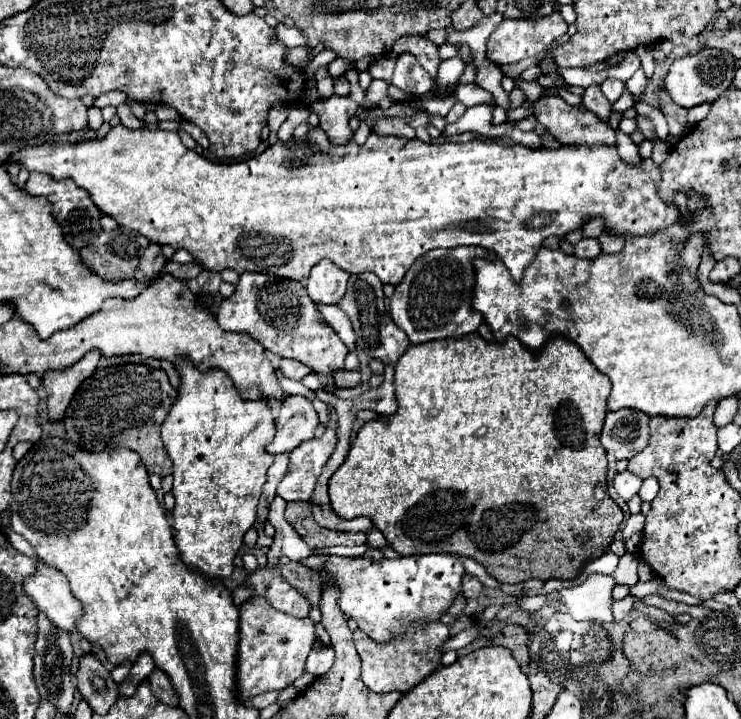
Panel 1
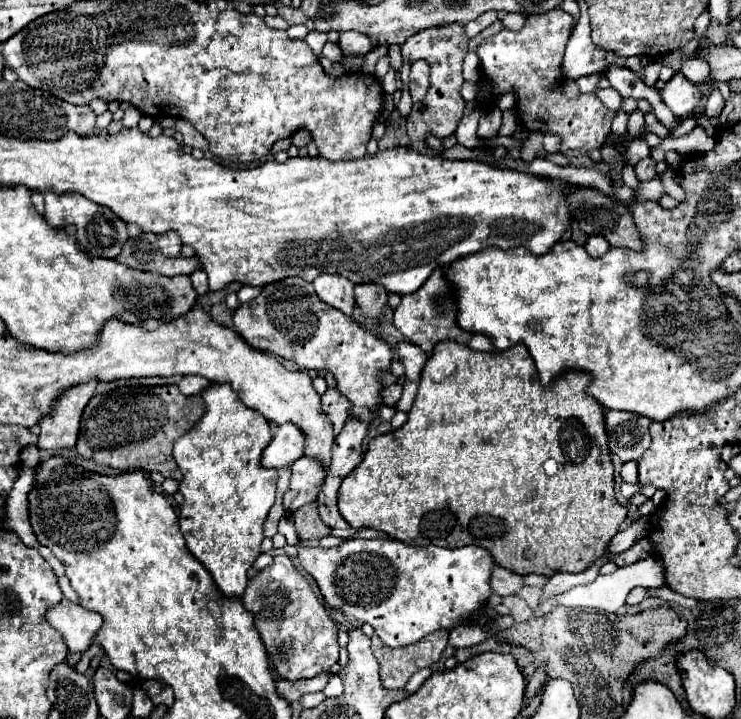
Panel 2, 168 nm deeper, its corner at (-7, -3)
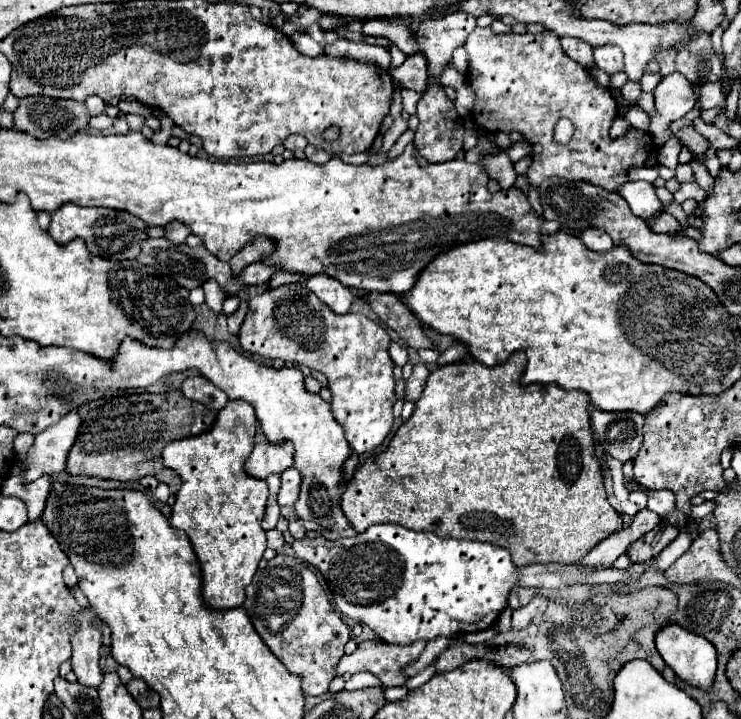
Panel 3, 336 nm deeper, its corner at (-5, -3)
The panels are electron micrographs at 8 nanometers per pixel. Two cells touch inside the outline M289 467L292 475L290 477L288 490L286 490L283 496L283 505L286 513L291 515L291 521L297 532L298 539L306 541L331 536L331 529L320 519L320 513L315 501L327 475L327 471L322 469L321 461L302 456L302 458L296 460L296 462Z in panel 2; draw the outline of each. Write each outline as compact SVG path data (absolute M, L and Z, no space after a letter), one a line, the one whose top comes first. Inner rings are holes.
M302 456L289 467L292 472L290 485L283 496L283 505L287 514L317 500L327 475L327 471L322 469L321 461L306 456Z
M316 501L291 513L291 521L299 540L316 540L331 536L331 529L320 519Z

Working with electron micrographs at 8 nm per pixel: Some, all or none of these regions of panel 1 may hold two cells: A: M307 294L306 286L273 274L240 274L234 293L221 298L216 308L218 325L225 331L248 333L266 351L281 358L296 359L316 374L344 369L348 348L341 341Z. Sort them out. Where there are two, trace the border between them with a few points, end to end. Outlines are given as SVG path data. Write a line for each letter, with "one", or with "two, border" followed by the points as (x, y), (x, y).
A: one

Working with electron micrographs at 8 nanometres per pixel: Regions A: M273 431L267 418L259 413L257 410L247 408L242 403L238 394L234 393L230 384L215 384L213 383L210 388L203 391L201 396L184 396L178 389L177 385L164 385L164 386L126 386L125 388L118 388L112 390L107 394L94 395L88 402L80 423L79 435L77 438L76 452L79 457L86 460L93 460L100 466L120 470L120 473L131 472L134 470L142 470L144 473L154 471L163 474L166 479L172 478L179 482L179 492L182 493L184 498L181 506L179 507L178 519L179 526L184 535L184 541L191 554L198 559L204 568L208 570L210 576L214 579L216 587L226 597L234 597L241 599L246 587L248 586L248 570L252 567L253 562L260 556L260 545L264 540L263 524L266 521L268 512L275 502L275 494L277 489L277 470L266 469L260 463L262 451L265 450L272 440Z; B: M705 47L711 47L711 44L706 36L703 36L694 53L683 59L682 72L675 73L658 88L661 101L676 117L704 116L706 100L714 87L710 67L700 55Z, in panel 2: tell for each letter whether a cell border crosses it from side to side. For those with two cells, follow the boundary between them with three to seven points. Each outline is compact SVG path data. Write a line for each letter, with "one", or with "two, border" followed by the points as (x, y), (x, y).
A: two, border (201, 396), (206, 410), (197, 422), (172, 445), (171, 456), (182, 474), (180, 482)
B: two, border (681, 73), (700, 90), (699, 100), (691, 110), (691, 114)

